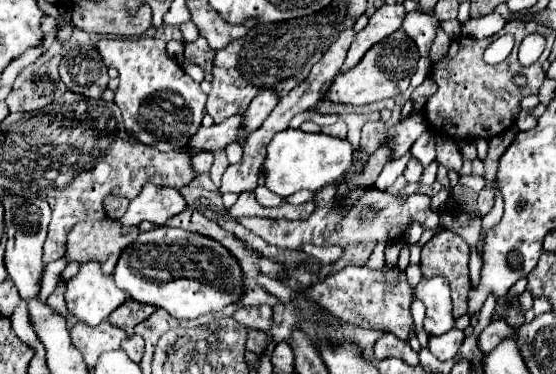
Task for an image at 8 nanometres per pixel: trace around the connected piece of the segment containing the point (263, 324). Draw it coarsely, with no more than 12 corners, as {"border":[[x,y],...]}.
{"border":[[271,306],[239,308],[233,316],[247,328],[269,332]]}

